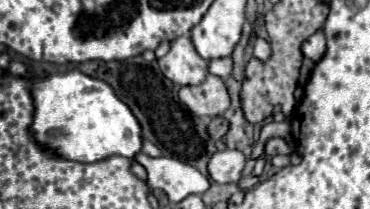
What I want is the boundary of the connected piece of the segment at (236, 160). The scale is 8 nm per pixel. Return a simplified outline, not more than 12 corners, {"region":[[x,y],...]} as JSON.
{"region":[[216,151],[208,175],[216,183],[236,183],[246,161],[240,151]]}

